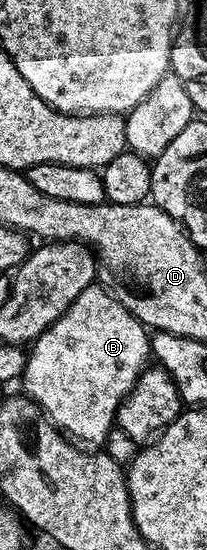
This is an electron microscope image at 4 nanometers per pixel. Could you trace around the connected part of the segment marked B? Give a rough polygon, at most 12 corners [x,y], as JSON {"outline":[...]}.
{"outline":[[82,289],[35,339],[23,394],[105,442],[149,366],[149,328]]}

